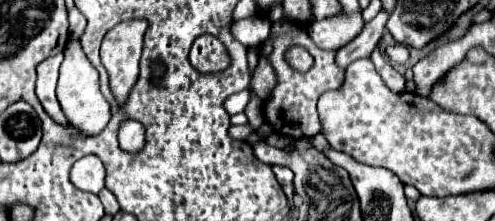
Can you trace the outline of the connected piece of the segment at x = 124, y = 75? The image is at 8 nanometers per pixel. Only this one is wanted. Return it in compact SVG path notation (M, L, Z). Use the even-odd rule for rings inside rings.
M123 21L113 27L101 45L101 61L109 71L111 89L117 101L125 101L135 77L139 75L139 59L143 49L143 35L147 31L147 21Z

